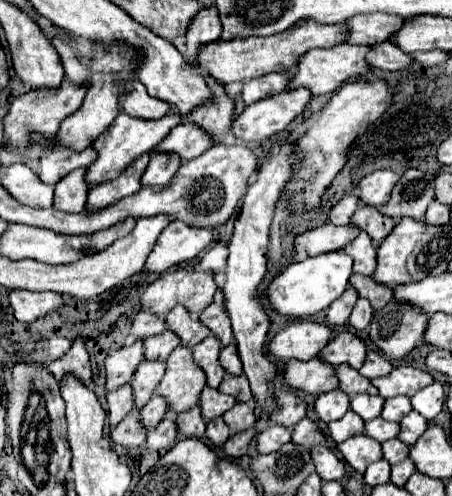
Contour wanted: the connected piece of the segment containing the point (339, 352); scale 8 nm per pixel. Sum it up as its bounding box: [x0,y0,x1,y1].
[318,332,366,370]

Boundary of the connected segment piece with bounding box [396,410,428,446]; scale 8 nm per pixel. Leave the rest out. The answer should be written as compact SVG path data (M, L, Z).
M410 412L408 416L404 416L404 420L400 420L400 432L396 438L400 438L404 444L412 446L428 428L428 422L424 420L424 416L420 416L418 412Z

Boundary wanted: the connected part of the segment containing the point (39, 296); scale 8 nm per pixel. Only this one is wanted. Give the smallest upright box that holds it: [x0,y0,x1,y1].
[8,290,64,322]

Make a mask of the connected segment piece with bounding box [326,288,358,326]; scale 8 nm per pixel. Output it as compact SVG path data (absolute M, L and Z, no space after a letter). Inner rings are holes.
M348 288L348 292L344 292L344 296L340 296L340 300L336 300L336 304L332 304L332 308L328 308L328 314L326 314L328 324L334 324L334 326L346 324L356 300L358 300L356 290Z

